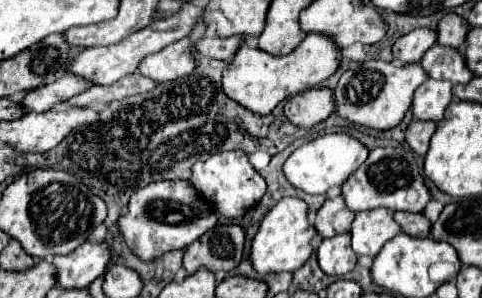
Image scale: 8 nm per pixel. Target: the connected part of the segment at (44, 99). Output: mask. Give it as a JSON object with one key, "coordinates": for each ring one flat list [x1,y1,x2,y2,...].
{"coordinates":[[64,74,62,78,34,88,32,92,28,92,20,102,24,102,24,112,46,112,50,110,54,104,60,104,84,90,88,90,90,84,84,78,74,78,72,74]]}

